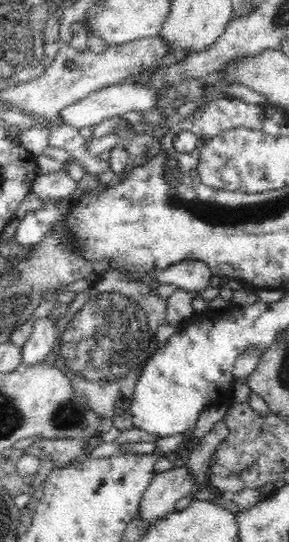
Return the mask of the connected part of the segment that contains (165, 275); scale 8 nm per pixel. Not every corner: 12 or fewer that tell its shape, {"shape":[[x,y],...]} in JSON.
{"shape":[[194,259],[168,265],[149,280],[193,293],[216,282],[209,266]]}

